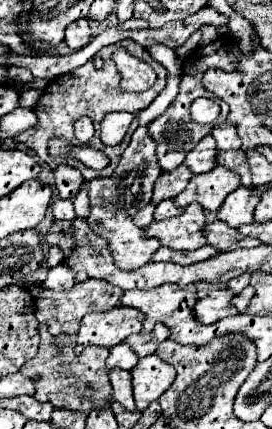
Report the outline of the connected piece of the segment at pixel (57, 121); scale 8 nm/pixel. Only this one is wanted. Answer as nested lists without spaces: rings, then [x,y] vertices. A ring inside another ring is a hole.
[[[125,39],[125,41],[121,41],[121,45],[127,47],[131,53],[135,53],[137,57],[141,57],[143,61],[147,61],[147,63],[155,69],[155,73],[157,73],[157,81],[155,81],[155,85],[153,85],[149,91],[143,91],[143,93],[129,93],[129,95],[127,95],[127,93],[119,93],[119,91],[115,89],[115,75],[119,75],[119,73],[117,73],[117,69],[115,69],[115,63],[113,63],[111,55],[113,55],[113,51],[117,49],[117,45],[109,45],[109,47],[105,47],[105,49],[99,51],[99,57],[103,57],[103,61],[105,61],[105,65],[103,65],[103,73],[97,73],[95,67],[93,67],[91,63],[87,63],[85,67],[79,67],[79,69],[75,69],[73,73],[67,73],[65,77],[59,77],[59,79],[51,81],[43,90],[43,97],[41,97],[41,99],[37,101],[37,105],[35,105],[35,113],[37,113],[37,117],[39,117],[39,123],[37,123],[33,129],[23,131],[23,133],[17,135],[17,141],[25,143],[29,149],[33,149],[33,151],[35,151],[35,153],[37,153],[37,155],[39,155],[51,169],[55,169],[55,167],[61,165],[61,163],[71,163],[71,165],[79,167],[81,175],[83,175],[87,181],[91,181],[91,179],[95,179],[95,177],[111,177],[113,171],[115,171],[115,165],[117,165],[117,161],[119,161],[119,155],[121,155],[123,149],[127,147],[129,139],[123,139],[117,147],[107,147],[107,145],[103,145],[101,139],[99,139],[99,129],[101,129],[101,121],[103,121],[103,117],[105,117],[107,113],[111,113],[111,111],[139,113],[141,109],[145,109],[145,107],[147,107],[147,105],[149,105],[149,103],[151,103],[151,101],[165,89],[165,83],[167,83],[167,69],[165,69],[161,63],[153,61],[153,59],[149,57],[149,53],[145,53],[143,47],[137,45],[135,41]],[[81,115],[91,117],[93,123],[95,123],[95,129],[97,129],[95,137],[93,137],[87,145],[93,147],[93,149],[103,151],[103,153],[111,159],[111,165],[107,165],[107,167],[101,169],[101,171],[95,171],[95,169],[89,169],[89,167],[81,165],[77,159],[71,159],[69,155],[53,157],[53,155],[49,155],[49,151],[47,151],[47,143],[49,143],[51,139],[59,139],[59,137],[67,139],[69,143],[81,145],[81,143],[75,139],[75,135],[73,135],[73,123],[75,123]]]

